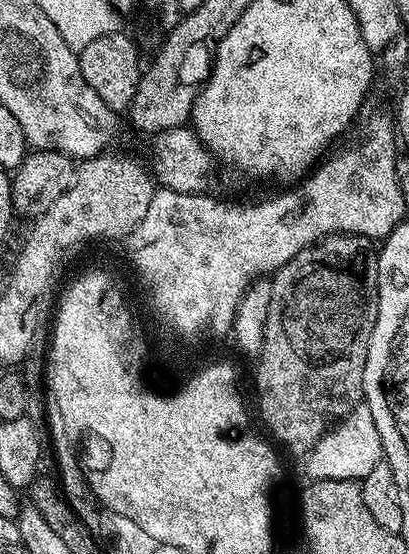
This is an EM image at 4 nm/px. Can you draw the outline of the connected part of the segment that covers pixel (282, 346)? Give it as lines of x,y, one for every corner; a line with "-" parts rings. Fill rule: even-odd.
330,234
328,238
297,252
289,264
275,271
270,283
265,344
255,366
259,414
264,424
275,433
277,441
295,450
306,451
364,401
365,360
379,311
377,250
372,239
362,238
359,234

